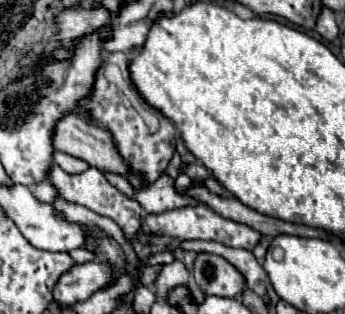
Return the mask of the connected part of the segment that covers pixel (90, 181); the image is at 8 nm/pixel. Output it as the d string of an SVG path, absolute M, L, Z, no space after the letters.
M53 165L53 167L51 167L51 173L49 173L49 181L59 189L59 193L61 193L63 199L73 201L73 203L79 203L79 205L85 205L85 207L89 207L91 211L95 211L95 213L99 213L99 215L111 217L111 219L123 229L123 233L125 233L125 237L127 237L129 241L133 241L135 233L141 229L141 213L143 213L143 207L141 207L135 199L125 197L117 187L113 187L113 185L105 179L103 171L99 171L99 169L95 169L95 167L89 167L89 169L83 171L83 173L71 175L71 173L65 173L59 165Z

